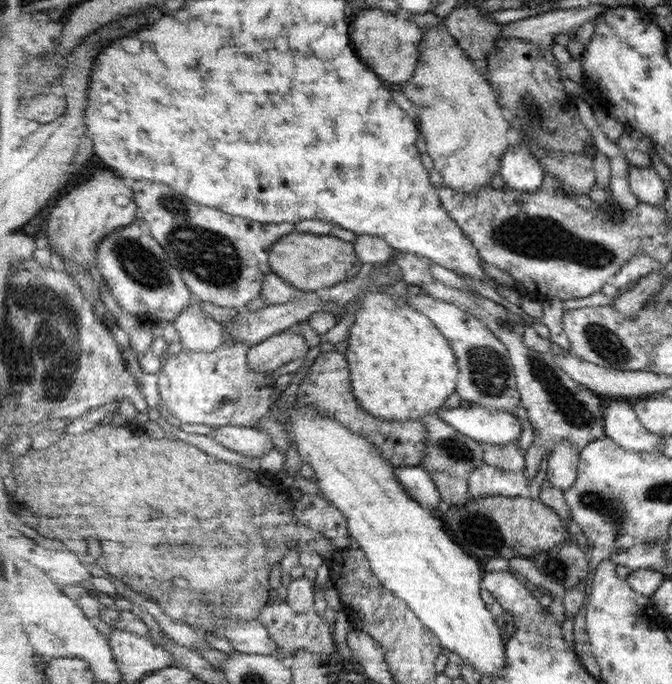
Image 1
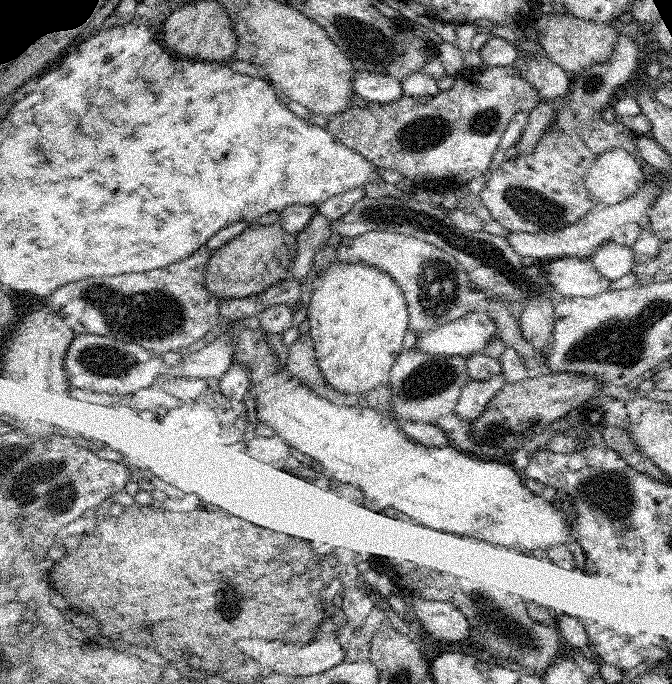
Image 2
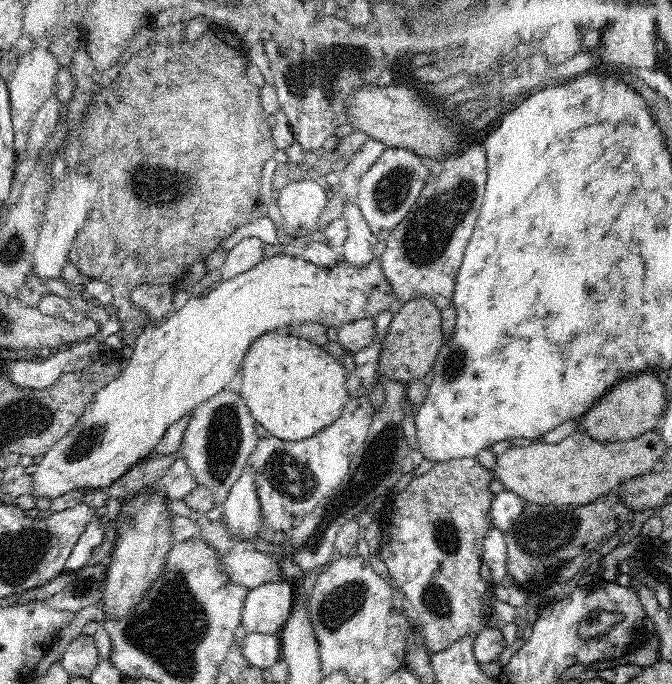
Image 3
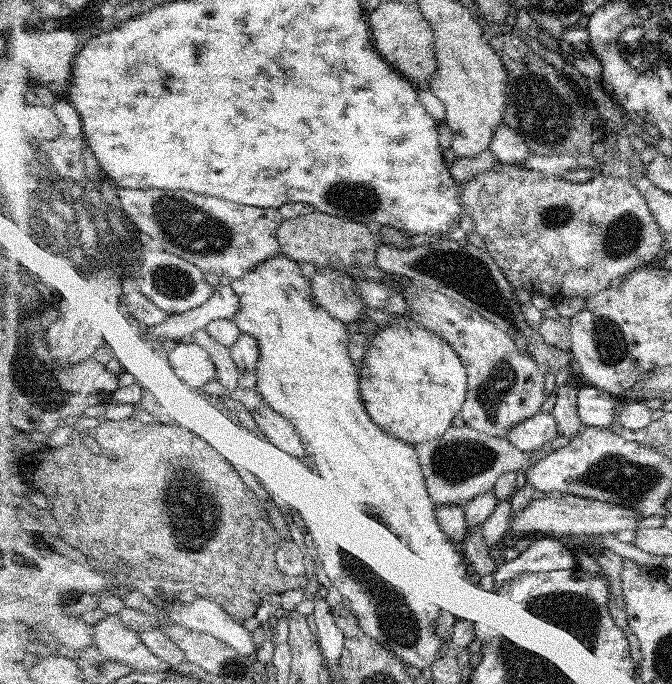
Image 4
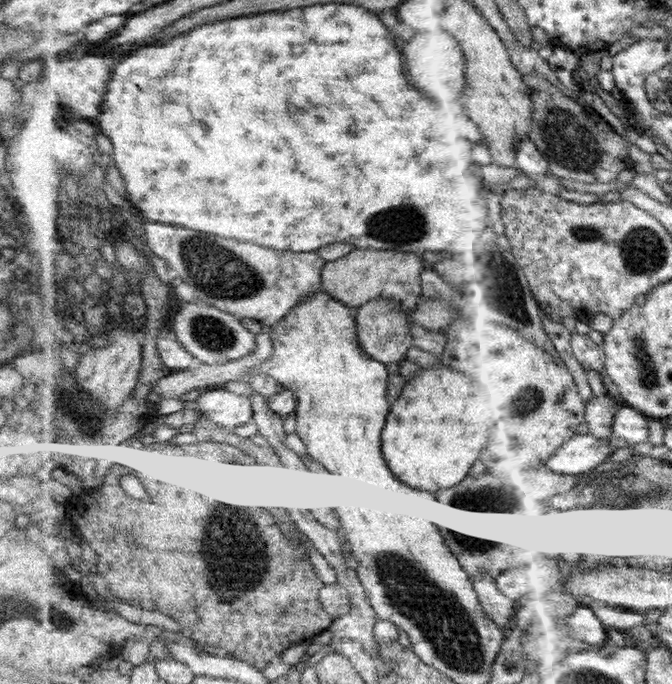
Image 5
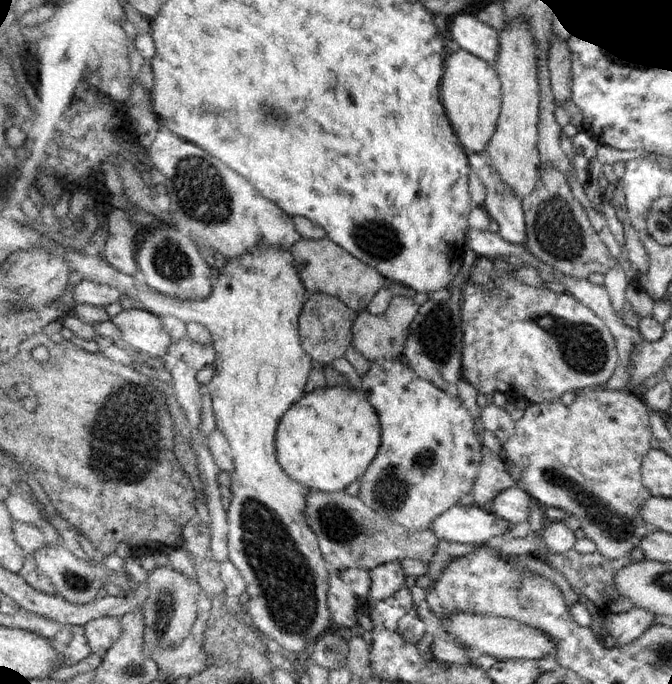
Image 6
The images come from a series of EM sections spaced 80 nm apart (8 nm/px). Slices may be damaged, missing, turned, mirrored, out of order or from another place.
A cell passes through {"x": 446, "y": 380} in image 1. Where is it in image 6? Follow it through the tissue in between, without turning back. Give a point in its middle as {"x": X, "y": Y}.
{"x": 327, "y": 441}

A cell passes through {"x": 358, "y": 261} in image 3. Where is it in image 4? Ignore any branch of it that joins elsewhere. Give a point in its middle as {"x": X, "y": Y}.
{"x": 224, "y": 304}

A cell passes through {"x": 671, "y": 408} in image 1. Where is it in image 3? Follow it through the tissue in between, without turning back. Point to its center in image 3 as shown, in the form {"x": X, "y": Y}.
{"x": 262, "y": 652}

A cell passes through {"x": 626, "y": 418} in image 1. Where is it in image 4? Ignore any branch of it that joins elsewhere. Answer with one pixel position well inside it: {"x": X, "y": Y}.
{"x": 596, "y": 409}

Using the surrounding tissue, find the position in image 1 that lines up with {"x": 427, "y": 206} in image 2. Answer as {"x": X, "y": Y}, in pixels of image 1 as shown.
{"x": 504, "y": 307}

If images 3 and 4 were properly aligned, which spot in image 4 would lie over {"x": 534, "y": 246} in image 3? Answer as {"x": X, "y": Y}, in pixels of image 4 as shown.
{"x": 239, "y": 137}

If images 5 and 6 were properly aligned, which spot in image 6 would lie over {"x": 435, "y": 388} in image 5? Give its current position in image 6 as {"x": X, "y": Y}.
{"x": 347, "y": 398}

